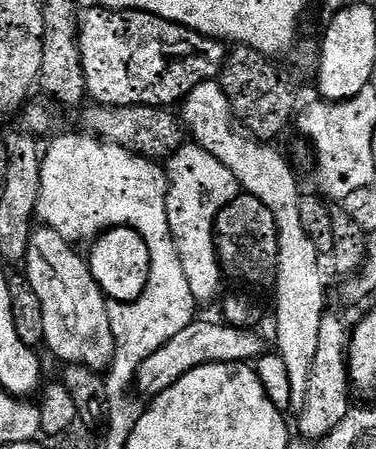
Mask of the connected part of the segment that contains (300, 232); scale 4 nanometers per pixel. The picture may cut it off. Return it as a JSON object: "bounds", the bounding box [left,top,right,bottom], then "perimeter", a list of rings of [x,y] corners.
{"bounds":[181,80,328,407],"perimeter":[[[218,80],[206,81],[181,102],[181,120],[194,144],[200,145],[213,159],[225,163],[239,180],[242,192],[253,195],[273,211],[279,236],[279,254],[275,257],[275,337],[279,340],[278,356],[287,368],[289,401],[295,407],[302,406],[305,387],[309,383],[309,367],[317,353],[317,331],[323,314],[328,310],[327,281],[319,270],[320,246],[316,245],[301,223],[301,190],[291,165],[271,143],[256,141],[239,124],[230,99]]]}

